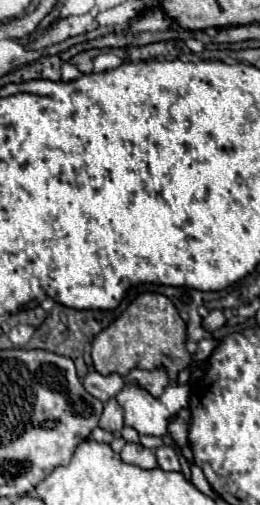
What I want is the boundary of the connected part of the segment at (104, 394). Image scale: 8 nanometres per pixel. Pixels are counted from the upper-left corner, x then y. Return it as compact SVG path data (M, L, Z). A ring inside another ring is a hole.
M89 372L89 374L85 376L85 380L83 380L83 388L85 388L91 396L99 398L101 402L107 402L109 398L115 398L117 392L119 392L123 386L125 386L125 382L123 382L123 378L121 378L119 374L103 376L103 374L99 374L99 372Z

